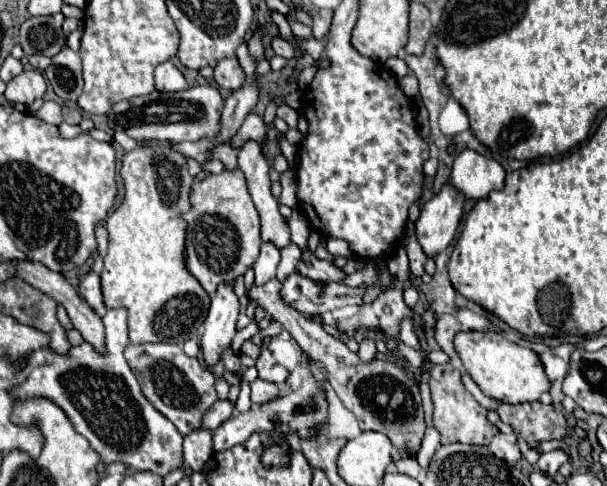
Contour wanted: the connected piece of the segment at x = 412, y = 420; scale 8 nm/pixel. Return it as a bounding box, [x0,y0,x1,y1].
[248,278,426,454]

